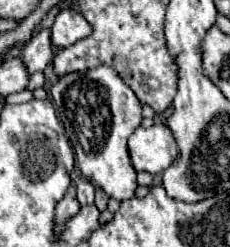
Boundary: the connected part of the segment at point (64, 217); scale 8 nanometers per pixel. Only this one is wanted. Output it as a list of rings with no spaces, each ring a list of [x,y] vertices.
[[[72,181],[70,187],[68,187],[68,191],[66,191],[66,195],[64,195],[64,199],[56,205],[56,225],[58,225],[58,231],[62,229],[62,225],[64,225],[72,215],[78,213],[78,209],[80,209],[80,205],[78,205],[78,201],[76,201],[76,183]]]

